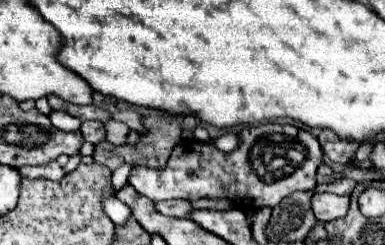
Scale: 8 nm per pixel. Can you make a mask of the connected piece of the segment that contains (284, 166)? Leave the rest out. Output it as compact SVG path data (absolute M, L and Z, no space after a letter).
M264 123L258 127L246 127L240 137L242 143L232 153L224 153L212 143L182 141L174 147L160 173L148 167L134 167L128 183L152 201L226 197L246 209L278 205L294 191L308 191L316 187L316 169L322 165L324 155L318 139L310 131L294 125Z

